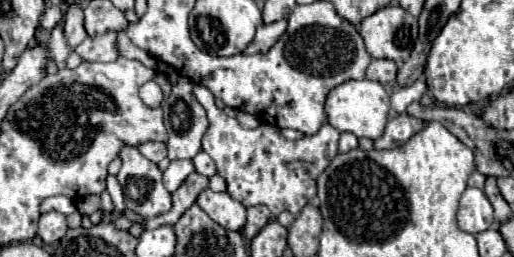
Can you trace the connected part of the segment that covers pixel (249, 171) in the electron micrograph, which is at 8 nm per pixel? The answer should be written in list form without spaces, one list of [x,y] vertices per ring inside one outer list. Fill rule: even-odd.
[[[195,85],[193,95],[209,117],[209,129],[203,137],[203,151],[215,161],[217,175],[227,181],[227,193],[231,199],[245,207],[267,205],[273,215],[279,215],[281,211],[297,215],[317,195],[315,179],[337,155],[339,131],[335,127],[323,125],[311,137],[287,141],[273,125],[261,123],[255,129],[243,129],[237,119],[227,117],[221,111],[225,107],[224,103],[220,99],[213,101],[213,93],[207,87]]]

